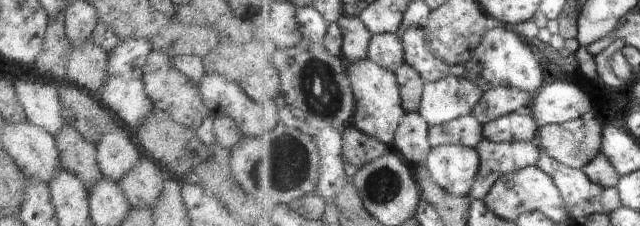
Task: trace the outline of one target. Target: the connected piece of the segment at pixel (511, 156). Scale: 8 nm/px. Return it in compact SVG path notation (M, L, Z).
M486 139L478 146L481 155L481 173L471 196L484 200L502 178L541 162L540 147L534 141L498 143Z

